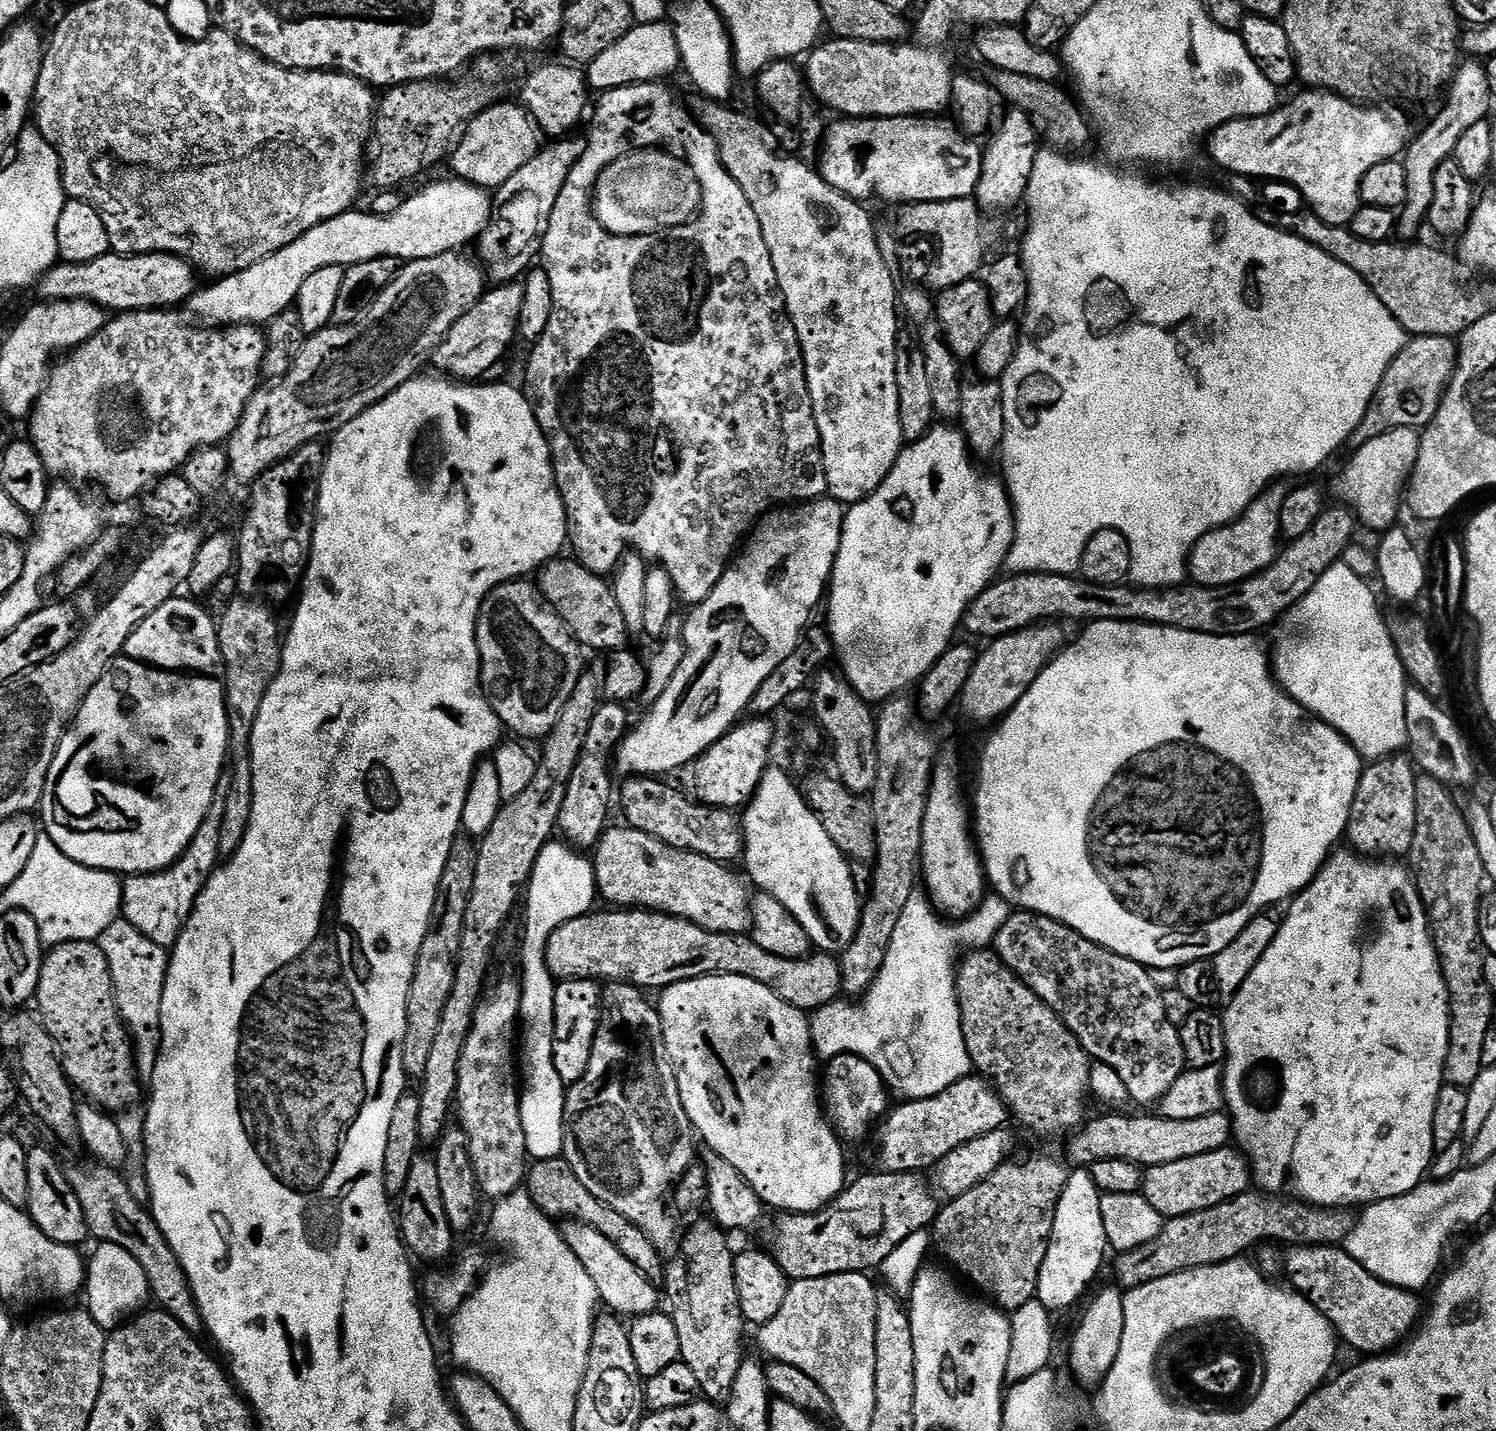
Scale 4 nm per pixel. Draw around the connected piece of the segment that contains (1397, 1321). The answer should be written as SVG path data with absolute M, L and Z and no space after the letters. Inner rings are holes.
M1297 1244L1289 1247L1282 1260L1282 1272L1288 1275L1287 1283L1320 1311L1335 1328L1337 1337L1352 1348L1364 1352L1360 1354L1383 1354L1407 1341L1410 1333L1417 1327L1422 1316L1422 1304L1415 1291L1399 1288L1378 1279L1366 1270L1343 1247L1331 1244Z

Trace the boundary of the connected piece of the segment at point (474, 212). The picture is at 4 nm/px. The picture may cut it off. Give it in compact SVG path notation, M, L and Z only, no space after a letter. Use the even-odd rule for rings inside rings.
M459 178L444 180L441 184L432 184L429 188L421 190L417 196L405 199L398 210L388 216L378 216L371 211L356 212L349 210L314 226L314 230L306 230L290 246L282 246L274 254L262 258L262 262L254 262L254 266L246 266L246 270L236 272L233 276L225 276L212 282L209 288L201 287L195 296L186 302L197 321L208 326L235 326L238 324L251 324L253 326L267 325L278 314L289 311L295 305L298 290L302 290L302 282L314 274L314 270L322 270L322 266L338 266L345 269L350 264L370 262L374 258L393 256L401 262L434 258L443 252L454 252L463 249L463 244L468 244L477 239L488 225L492 217L494 200L479 184L469 184Z

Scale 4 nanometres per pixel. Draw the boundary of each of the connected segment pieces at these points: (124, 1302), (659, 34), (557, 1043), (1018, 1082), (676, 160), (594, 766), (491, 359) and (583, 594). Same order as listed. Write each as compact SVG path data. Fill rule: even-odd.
M103 1242L95 1245L96 1253L92 1256L92 1262L86 1268L86 1293L87 1303L94 1322L106 1330L120 1327L121 1324L133 1319L137 1314L145 1311L149 1303L150 1293L148 1291L148 1279L146 1270L138 1266L138 1258L117 1244L106 1244Z
M668 22L659 24L637 23L610 50L602 50L598 58L594 58L586 65L589 89L603 94L631 84L650 84L663 81L664 76L671 74L675 68L681 67L678 38L675 30Z
M565 980L557 983L554 994L554 1070L566 1086L578 1082L590 1062L594 1034L600 1024L600 997L602 988L590 980Z
M973 950L959 961L958 971L956 974L956 997L960 1003L960 1021L962 1022L962 1034L966 1038L966 1050L972 1059L972 1067L985 1080L989 1081L993 1088L1000 1094L1001 1100L1010 1109L1011 1115L1016 1116L1016 1120L1024 1128L1029 1128L1032 1132L1037 1132L1040 1136L1056 1136L1059 1132L1065 1134L1071 1133L1073 1130L1079 1129L1085 1123L1084 1103L1090 1100L1090 1070L1093 1061L1090 1059L1084 1047L1078 1042L1078 1038L1065 1026L1063 1019L1054 1014L1054 1010L1050 1010L1050 1006L1046 1006L1037 998L1032 990L1027 988L1018 977L1013 974L1007 966L1000 961L999 956L992 950Z
M641 148L638 152L626 154L622 158L618 158L615 162L613 162L613 164L600 175L600 179L597 180L594 189L594 211L596 214L596 220L606 229L606 231L608 231L610 234L614 234L615 236L639 236L641 233L655 234L657 232L663 232L669 228L677 228L682 224L687 224L689 220L693 219L693 217L699 213L699 210L700 183L698 182L698 178L694 174L694 170L688 164L688 161L681 158L675 151L672 150L661 150L660 148Z
M615 701L601 703L600 708L594 714L593 721L590 722L582 754L579 762L575 764L574 773L567 784L566 797L562 802L562 810L559 811L557 827L559 835L564 835L561 837L565 841L571 842L577 849L595 849L600 842L600 837L606 831L610 800L612 798L613 801L614 798L614 784L612 788L610 778L610 774L612 775L610 761L613 750L624 739L630 728L626 709L627 707L623 703Z
M513 282L511 284L497 285L480 297L479 302L470 309L446 334L446 338L436 347L434 353L434 364L436 364L445 377L455 378L460 382L476 382L483 379L486 372L490 371L507 352L510 344L515 342L518 331L522 308L522 298L524 297L524 287L521 283Z
M564 559L549 560L539 569L538 591L541 597L566 621L572 635L585 649L597 648L600 652L608 653L623 649L627 645L624 643L630 639L630 633L611 583L601 573L585 568L579 559Z

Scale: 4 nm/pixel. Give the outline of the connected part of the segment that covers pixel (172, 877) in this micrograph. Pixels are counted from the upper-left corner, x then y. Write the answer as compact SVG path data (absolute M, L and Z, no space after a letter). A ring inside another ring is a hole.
M226 766L219 776L211 809L198 828L183 855L168 868L160 872L129 875L123 881L122 916L134 925L141 934L156 944L170 948L180 937L181 930L196 904L197 896L204 889L206 882L212 876L220 860L219 835L221 833L223 811L226 808L226 796L230 792L234 780L234 770Z

